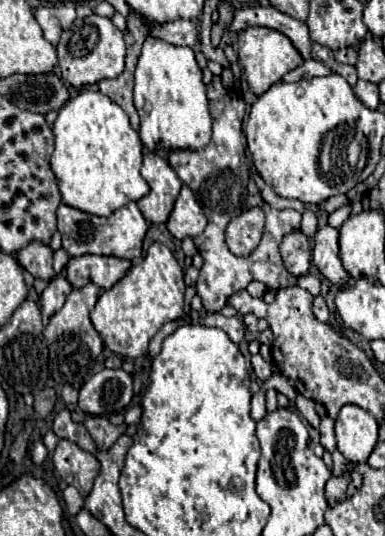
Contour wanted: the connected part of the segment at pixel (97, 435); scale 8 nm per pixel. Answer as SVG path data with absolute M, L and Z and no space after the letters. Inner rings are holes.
M88 416L84 420L84 426L88 428L90 436L94 438L94 442L98 444L100 450L108 450L118 436L122 436L128 428L128 424L120 424L120 426L114 426L108 418L104 416Z

